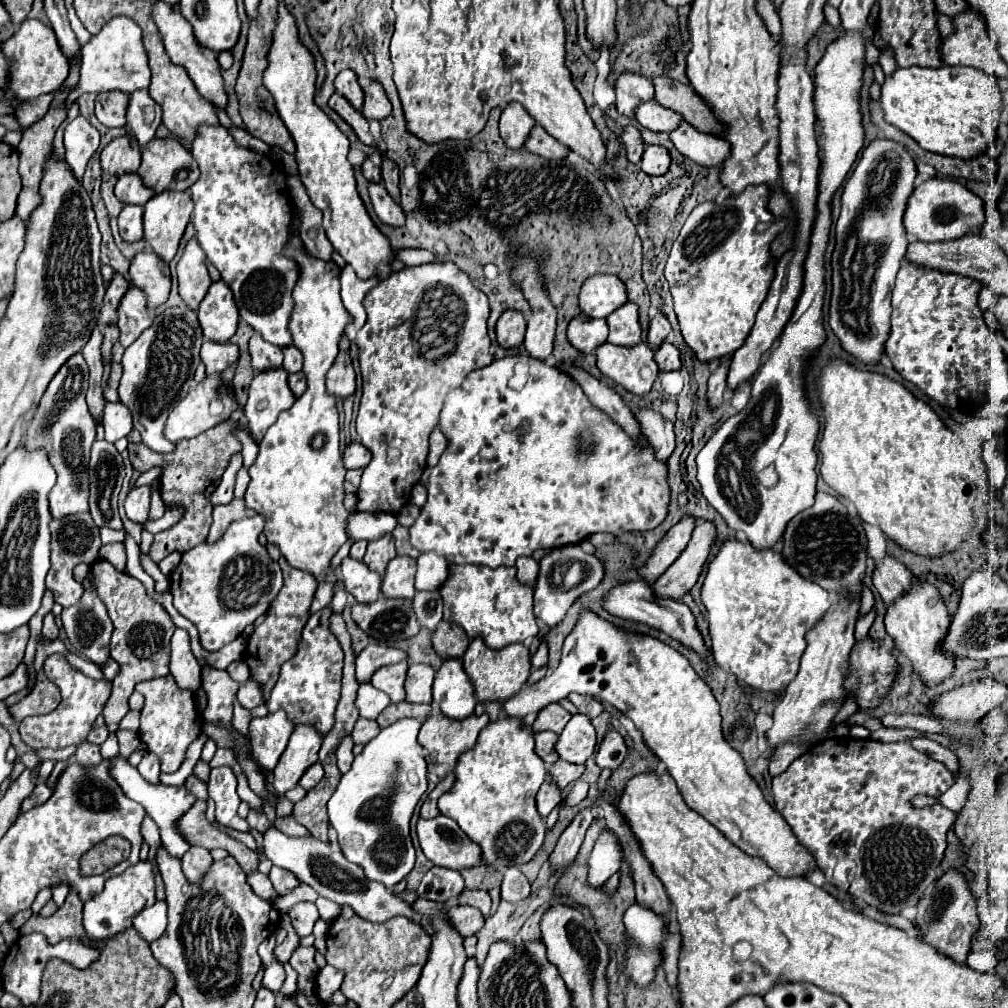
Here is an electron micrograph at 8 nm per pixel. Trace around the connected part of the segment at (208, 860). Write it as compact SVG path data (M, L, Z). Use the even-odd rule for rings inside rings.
M191 846L191 848L183 854L181 864L183 864L183 874L185 874L185 878L187 878L191 884L201 884L203 878L207 876L207 872L211 870L213 858L211 858L211 852L209 852L209 850L199 848L199 846Z

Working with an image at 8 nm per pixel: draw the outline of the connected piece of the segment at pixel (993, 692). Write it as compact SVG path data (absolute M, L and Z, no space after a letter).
M987 678L943 694L933 712L947 720L975 720L997 708L1005 700L1005 694L1007 690L1001 682Z

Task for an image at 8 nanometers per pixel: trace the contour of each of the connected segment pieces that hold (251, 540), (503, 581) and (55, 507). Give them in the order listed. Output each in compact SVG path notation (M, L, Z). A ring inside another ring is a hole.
M255 514L251 518L229 524L229 528L217 540L217 544L199 544L197 548L185 552L179 566L169 576L173 604L185 618L189 618L197 626L201 646L207 652L217 652L225 644L229 644L231 640L241 636L241 632L245 630L247 624L253 624L261 614L267 612L267 608L271 606L271 602L275 600L275 596L279 594L279 590L283 586L283 576L281 576L279 564L275 560L271 560L267 548L261 546L257 540L259 534L263 532L263 524L265 524L265 516L261 516L261 514Z
M451 564L449 576L441 584L439 592L441 592L441 598L443 598L443 620L461 626L465 630L465 634L469 636L469 640L483 638L483 642L491 650L501 650L501 648L505 648L507 644L513 644L513 642L525 642L527 638L535 638L537 632L539 632L537 618L533 616L533 586L527 586L527 584L517 580L515 566L511 566L511 568L501 566L497 570L491 570L491 568L485 568L485 566Z
M73 354L53 376L49 382L41 404L37 408L37 414L31 420L31 426L25 434L25 446L47 448L49 462L53 464L57 472L57 484L53 486L49 494L49 508L53 518L89 512L87 498L89 498L89 476L87 476L87 464L89 464L89 450L95 440L95 424L93 416L89 412L87 400L85 400L85 384L89 378L87 364L83 360L83 354Z

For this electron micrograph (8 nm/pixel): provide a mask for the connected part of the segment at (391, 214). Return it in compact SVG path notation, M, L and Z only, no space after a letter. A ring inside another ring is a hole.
M369 184L369 196L375 208L375 214L379 216L379 220L383 224L389 226L405 226L405 214L401 210L401 206L389 196L389 192L385 190L385 186L379 184Z

